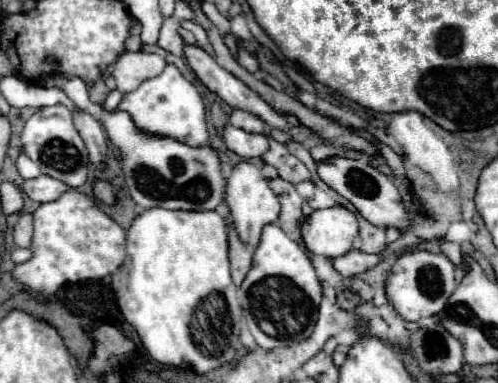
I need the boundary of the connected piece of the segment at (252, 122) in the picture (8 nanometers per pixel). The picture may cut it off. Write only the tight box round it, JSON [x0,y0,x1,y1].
[229,109,265,133]

